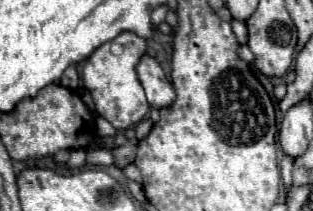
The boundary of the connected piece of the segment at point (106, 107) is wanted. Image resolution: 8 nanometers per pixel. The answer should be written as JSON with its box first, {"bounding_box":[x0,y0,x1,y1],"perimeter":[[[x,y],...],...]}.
{"bounding_box":[81,32,149,130],"perimeter":[[[123,32],[111,42],[99,46],[83,64],[83,72],[81,72],[83,84],[91,92],[97,112],[105,120],[109,120],[117,130],[125,130],[141,122],[149,112],[149,104],[145,100],[143,88],[135,74],[135,64],[143,54],[145,54],[145,40],[131,32]]]}

